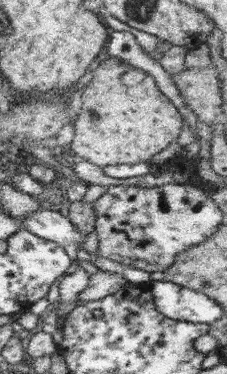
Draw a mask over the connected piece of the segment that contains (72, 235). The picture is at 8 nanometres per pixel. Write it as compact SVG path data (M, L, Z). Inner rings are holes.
M39 209L29 213L23 222L23 228L61 246L71 260L76 260L77 252L82 248L85 236L59 211Z

